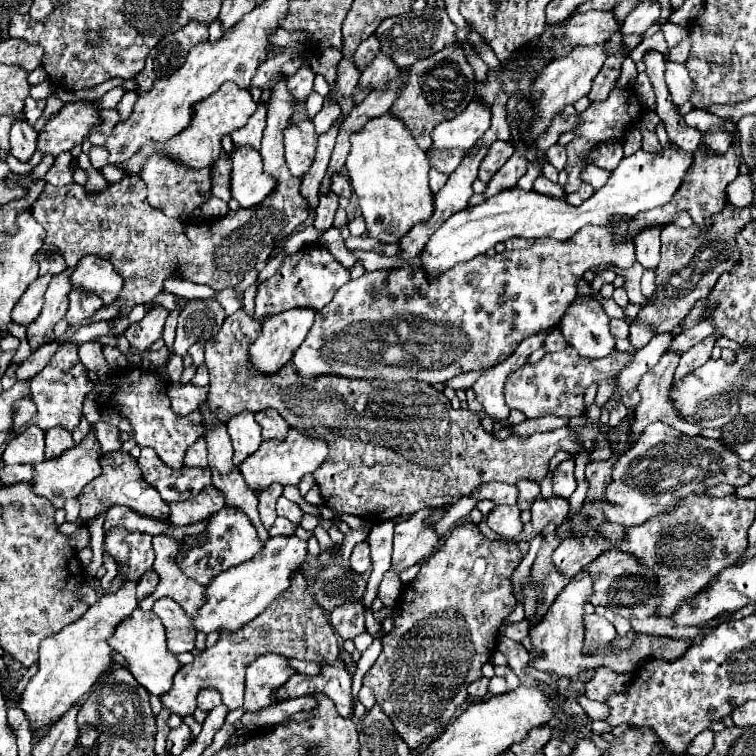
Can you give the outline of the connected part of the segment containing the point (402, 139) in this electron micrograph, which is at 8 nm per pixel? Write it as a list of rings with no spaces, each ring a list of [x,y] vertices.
[[[391,112],[371,118],[361,132],[351,136],[351,152],[345,166],[371,238],[393,244],[415,224],[433,216],[433,192],[427,176],[431,170],[429,158]]]

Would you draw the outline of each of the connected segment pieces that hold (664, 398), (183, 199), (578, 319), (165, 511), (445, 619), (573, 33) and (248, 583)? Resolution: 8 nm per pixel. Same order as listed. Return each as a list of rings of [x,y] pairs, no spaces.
[[[663,354],[661,360],[657,362],[657,366],[653,366],[641,378],[641,382],[637,386],[637,390],[641,394],[641,402],[635,410],[635,420],[629,428],[629,438],[633,438],[635,442],[641,438],[641,432],[653,422],[665,422],[685,434],[701,434],[703,428],[679,420],[679,416],[675,416],[675,412],[669,404],[669,396],[667,396],[669,384],[673,382],[673,372],[675,372],[677,364],[679,364],[677,354]]]
[[[151,156],[141,170],[141,178],[147,184],[147,200],[153,208],[161,208],[167,216],[173,218],[187,218],[195,208],[199,208],[209,196],[209,168],[193,170],[181,164],[173,164],[163,156]]]
[[[577,296],[567,306],[559,330],[569,346],[585,358],[603,358],[615,348],[615,338],[609,332],[609,316],[591,296]]]
[[[109,452],[101,458],[101,476],[97,476],[91,484],[87,484],[83,488],[83,492],[79,494],[81,500],[81,514],[79,518],[83,520],[83,524],[91,522],[95,516],[99,516],[107,506],[115,506],[115,504],[123,504],[139,514],[145,516],[153,516],[153,518],[167,518],[169,516],[169,506],[165,504],[165,500],[161,500],[159,492],[147,484],[141,476],[141,470],[137,466],[137,460],[127,454],[127,452]]]
[[[461,522],[449,530],[443,544],[421,562],[417,578],[403,586],[399,616],[395,618],[393,630],[385,634],[381,656],[363,676],[363,684],[375,692],[377,704],[411,750],[423,748],[429,738],[437,738],[445,732],[445,726],[467,702],[467,686],[481,676],[481,666],[489,662],[497,648],[499,626],[515,608],[511,572],[519,566],[521,558],[523,554],[515,540],[489,540],[477,524]]]
[[[591,10],[585,14],[577,12],[567,22],[565,44],[599,46],[619,30],[621,30],[621,22],[615,18],[613,10],[609,10],[609,12]]]
[[[275,536],[275,538],[269,538],[265,542],[265,548],[263,548],[261,556],[255,556],[253,560],[247,560],[247,562],[243,562],[239,566],[233,566],[229,570],[219,572],[205,586],[205,602],[203,602],[203,606],[197,610],[195,616],[191,616],[191,624],[193,624],[195,632],[205,632],[205,634],[209,634],[209,632],[217,632],[217,634],[221,634],[221,632],[237,632],[239,628],[249,624],[255,616],[259,616],[275,600],[275,596],[279,596],[285,588],[289,588],[291,574],[301,568],[301,564],[305,562],[305,556],[307,556],[307,542],[299,540],[297,536]]]

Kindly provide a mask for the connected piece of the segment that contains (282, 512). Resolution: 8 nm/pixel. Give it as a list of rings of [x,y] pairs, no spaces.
[[[281,496],[281,498],[277,500],[277,514],[279,514],[279,516],[285,516],[285,518],[297,522],[297,524],[299,524],[299,520],[301,520],[301,516],[303,516],[299,504],[287,500],[285,496]]]

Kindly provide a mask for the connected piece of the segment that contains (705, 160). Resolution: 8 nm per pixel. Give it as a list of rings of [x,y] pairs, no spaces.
[[[733,144],[729,146],[729,152],[725,152],[725,154],[717,154],[717,152],[709,152],[705,148],[699,148],[693,166],[685,174],[685,178],[683,178],[679,190],[675,192],[675,196],[665,206],[659,206],[655,210],[647,210],[641,216],[633,218],[633,238],[637,236],[637,232],[641,232],[641,228],[647,228],[647,226],[667,226],[671,222],[673,214],[679,212],[679,210],[689,210],[691,216],[693,216],[693,222],[703,228],[703,220],[707,216],[719,212],[725,206],[725,202],[727,202],[725,188],[727,188],[729,182],[733,182],[737,178],[739,164],[741,162],[739,162],[739,156],[737,156]]]

